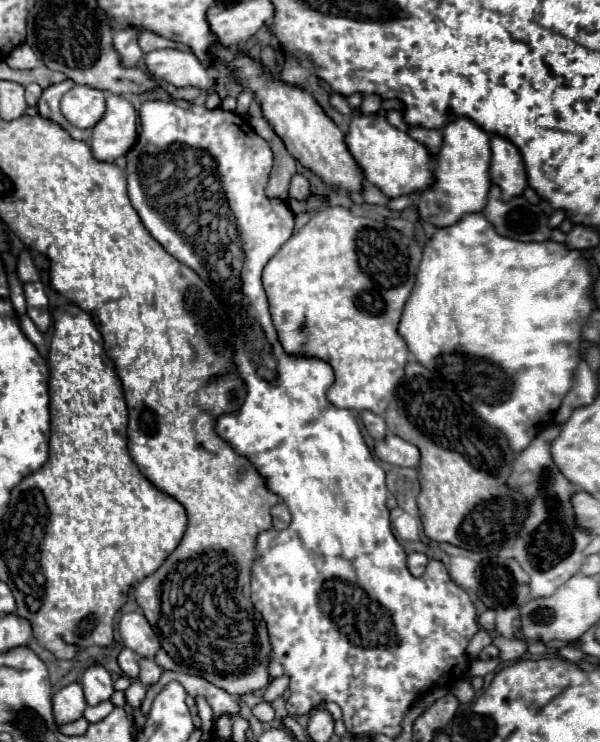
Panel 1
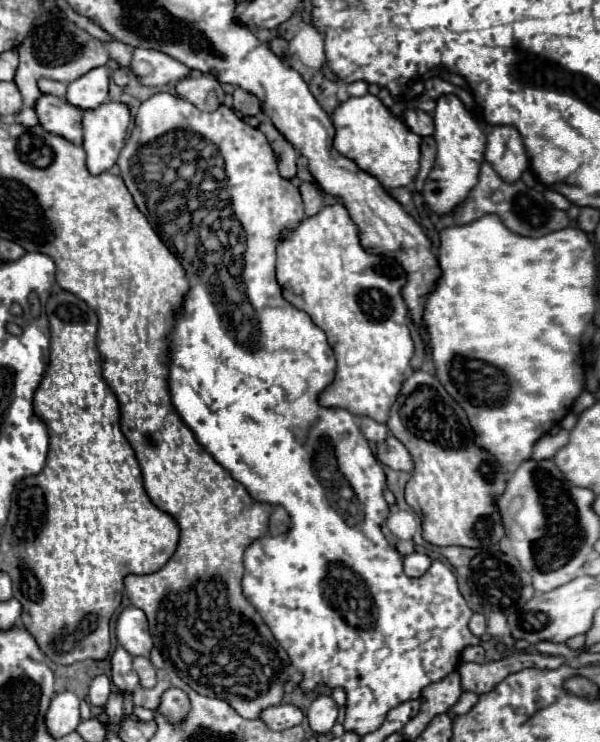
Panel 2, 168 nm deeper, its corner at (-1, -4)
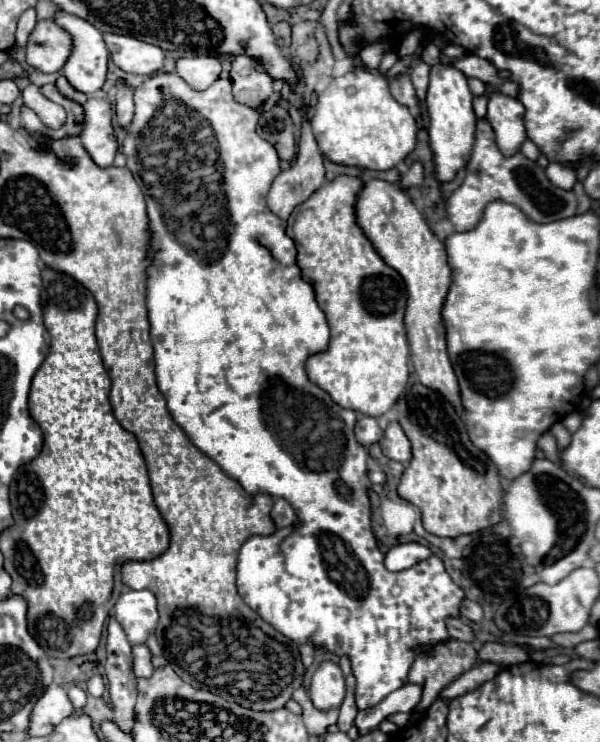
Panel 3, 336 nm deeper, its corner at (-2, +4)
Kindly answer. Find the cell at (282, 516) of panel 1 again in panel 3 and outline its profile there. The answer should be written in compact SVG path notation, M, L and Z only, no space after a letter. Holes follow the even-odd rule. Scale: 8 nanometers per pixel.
M276 498L274 508L272 508L272 520L274 520L276 528L294 526L296 524L296 512L284 498Z

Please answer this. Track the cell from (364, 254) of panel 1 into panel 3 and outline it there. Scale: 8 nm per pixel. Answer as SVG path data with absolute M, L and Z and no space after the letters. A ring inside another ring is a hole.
M338 176L324 184L294 208L286 234L298 248L296 264L302 280L312 284L330 328L328 350L306 362L308 378L342 408L378 418L394 406L410 374L410 346L404 330L406 288L402 276L378 256L356 224L354 202L360 188L362 182L352 176Z

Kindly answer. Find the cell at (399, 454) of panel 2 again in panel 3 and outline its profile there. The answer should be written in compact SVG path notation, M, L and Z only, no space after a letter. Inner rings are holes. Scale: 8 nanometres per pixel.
M398 422L388 424L384 438L380 440L380 446L382 446L382 454L388 456L390 460L398 460L402 464L408 464L412 458L410 442L408 442L408 438Z

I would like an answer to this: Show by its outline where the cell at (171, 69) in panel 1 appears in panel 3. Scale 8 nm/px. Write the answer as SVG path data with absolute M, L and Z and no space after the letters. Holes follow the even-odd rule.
M104 34L104 40L114 64L124 72L148 76L164 66L166 52L154 44L120 34Z

